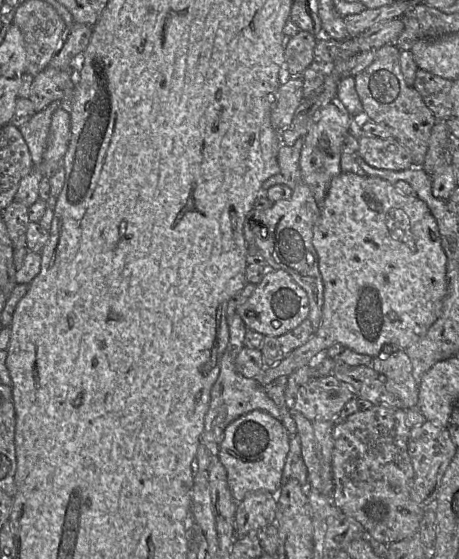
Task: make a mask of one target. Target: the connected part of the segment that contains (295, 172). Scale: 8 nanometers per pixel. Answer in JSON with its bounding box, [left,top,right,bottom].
[262,136,305,191]

